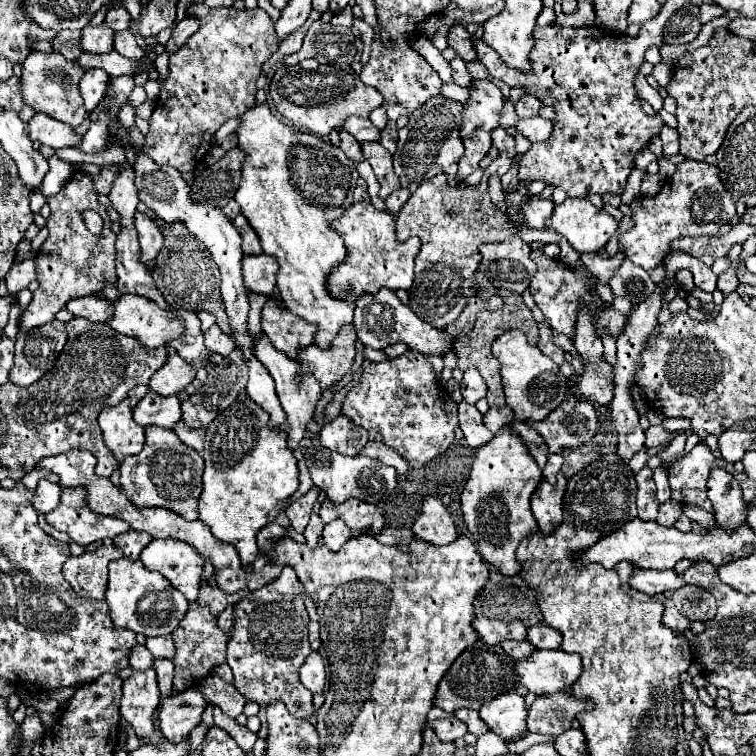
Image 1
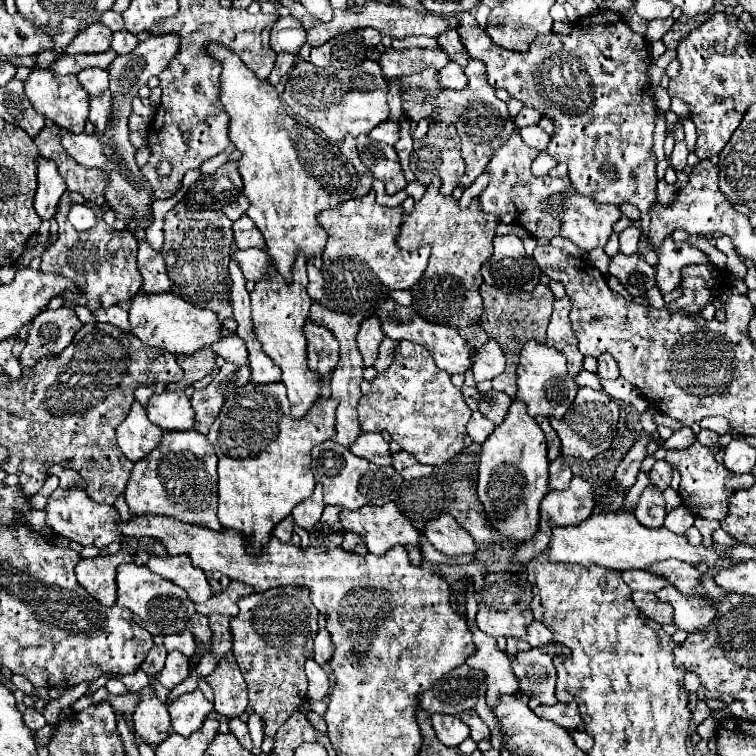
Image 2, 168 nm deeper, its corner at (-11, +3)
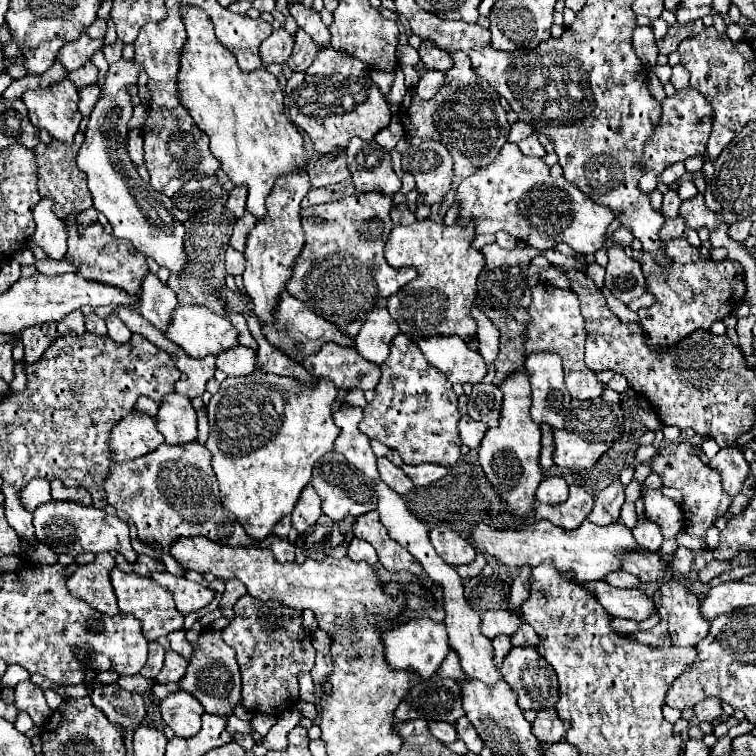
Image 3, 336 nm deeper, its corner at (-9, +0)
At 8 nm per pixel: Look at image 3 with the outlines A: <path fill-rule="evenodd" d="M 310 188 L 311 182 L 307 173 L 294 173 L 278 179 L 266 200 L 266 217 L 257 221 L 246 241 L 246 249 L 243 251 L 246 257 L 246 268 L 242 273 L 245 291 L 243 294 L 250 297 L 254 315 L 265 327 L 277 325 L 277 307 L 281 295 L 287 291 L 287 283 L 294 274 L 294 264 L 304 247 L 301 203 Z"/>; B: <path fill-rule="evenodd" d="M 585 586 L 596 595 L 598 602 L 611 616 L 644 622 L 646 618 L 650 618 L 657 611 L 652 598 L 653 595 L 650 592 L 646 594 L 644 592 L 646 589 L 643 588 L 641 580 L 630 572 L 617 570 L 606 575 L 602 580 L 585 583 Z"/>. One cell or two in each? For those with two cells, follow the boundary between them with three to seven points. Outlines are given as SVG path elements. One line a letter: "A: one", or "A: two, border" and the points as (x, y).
A: one
B: two, border (602, 579), (616, 587), (642, 588)

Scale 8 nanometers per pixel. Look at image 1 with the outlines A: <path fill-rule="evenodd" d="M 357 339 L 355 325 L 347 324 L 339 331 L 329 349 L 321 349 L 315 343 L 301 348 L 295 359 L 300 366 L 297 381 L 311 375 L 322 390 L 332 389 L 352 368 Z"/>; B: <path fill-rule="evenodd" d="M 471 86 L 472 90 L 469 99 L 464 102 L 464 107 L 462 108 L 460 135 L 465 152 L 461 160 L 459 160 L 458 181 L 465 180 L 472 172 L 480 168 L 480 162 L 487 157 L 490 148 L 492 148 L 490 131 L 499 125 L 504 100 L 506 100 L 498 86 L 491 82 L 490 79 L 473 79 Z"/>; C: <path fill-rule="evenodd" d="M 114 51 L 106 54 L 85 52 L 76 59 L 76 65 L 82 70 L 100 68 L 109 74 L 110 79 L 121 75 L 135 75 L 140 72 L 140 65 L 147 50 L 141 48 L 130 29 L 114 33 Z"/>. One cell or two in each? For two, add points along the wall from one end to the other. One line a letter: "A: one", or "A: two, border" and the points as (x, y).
A: one
B: one
C: two, border (114, 51), (130, 58), (140, 58), (142, 60)

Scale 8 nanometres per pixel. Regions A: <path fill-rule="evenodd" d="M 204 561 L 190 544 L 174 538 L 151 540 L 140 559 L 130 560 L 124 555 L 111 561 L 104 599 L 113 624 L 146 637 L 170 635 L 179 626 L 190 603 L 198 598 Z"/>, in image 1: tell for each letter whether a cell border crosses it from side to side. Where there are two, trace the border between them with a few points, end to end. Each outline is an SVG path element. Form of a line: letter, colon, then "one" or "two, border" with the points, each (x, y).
A: two, border (140, 559), (147, 568), (158, 571), (189, 603)

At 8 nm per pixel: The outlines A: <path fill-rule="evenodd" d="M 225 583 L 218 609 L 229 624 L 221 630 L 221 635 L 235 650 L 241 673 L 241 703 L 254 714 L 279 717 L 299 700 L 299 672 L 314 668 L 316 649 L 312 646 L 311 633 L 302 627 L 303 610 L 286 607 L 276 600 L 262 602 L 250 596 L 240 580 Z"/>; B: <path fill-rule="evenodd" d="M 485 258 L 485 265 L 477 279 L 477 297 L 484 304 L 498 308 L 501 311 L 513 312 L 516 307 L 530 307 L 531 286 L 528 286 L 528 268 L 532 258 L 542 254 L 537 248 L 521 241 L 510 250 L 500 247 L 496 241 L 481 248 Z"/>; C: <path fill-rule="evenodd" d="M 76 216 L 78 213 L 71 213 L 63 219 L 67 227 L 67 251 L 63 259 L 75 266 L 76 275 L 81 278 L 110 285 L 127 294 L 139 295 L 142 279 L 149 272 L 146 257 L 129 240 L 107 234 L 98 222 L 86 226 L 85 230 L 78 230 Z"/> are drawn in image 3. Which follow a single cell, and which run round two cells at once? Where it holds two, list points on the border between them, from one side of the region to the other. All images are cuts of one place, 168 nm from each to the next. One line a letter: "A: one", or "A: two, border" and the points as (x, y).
A: two, border (247, 593), (233, 605), (234, 615), (231, 621)
B: one
C: one

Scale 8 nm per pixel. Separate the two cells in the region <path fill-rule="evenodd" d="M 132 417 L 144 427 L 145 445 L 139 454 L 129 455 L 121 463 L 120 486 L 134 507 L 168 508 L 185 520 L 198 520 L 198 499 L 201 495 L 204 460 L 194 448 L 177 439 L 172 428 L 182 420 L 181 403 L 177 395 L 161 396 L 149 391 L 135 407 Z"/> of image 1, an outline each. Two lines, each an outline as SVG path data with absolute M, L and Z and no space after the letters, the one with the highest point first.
M149 391L132 407L132 417L141 427L152 425L172 429L182 420L181 403L177 395L161 396Z
M146 426L145 445L139 454L129 455L121 463L120 486L134 507L168 508L185 520L198 520L198 499L201 495L204 460L194 448L177 439L170 428Z

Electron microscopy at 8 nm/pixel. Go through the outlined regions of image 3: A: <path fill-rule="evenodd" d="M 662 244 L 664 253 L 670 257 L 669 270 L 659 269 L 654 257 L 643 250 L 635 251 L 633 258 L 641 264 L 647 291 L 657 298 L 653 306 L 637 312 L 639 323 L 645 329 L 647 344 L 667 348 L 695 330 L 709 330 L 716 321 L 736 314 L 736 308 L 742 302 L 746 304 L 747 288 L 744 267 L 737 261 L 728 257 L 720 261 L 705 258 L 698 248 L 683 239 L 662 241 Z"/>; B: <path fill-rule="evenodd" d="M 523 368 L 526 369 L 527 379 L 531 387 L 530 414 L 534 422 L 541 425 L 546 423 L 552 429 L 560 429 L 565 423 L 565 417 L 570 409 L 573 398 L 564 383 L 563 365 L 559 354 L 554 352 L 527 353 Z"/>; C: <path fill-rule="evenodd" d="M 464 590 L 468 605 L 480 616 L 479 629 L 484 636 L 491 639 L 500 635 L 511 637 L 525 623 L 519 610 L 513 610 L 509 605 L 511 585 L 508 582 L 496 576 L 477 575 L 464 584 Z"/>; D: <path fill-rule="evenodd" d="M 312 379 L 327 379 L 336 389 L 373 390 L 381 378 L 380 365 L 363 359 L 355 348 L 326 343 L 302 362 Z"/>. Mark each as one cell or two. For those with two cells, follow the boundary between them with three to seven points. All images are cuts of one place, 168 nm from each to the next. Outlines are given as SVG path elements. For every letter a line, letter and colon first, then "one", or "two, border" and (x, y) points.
A: one
B: one
C: one
D: one

